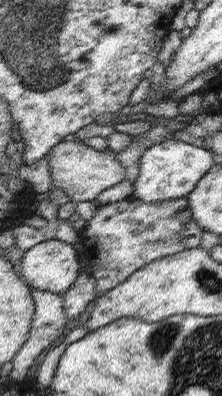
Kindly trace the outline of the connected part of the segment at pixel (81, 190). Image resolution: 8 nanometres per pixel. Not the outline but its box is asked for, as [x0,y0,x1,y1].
[49,140,125,203]

